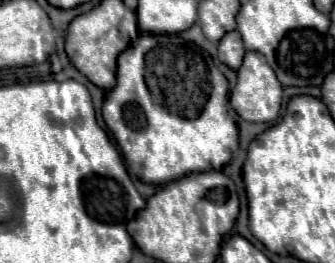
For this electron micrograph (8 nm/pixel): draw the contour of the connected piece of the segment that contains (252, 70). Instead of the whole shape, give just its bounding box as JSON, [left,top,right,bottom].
[231,52,283,122]

